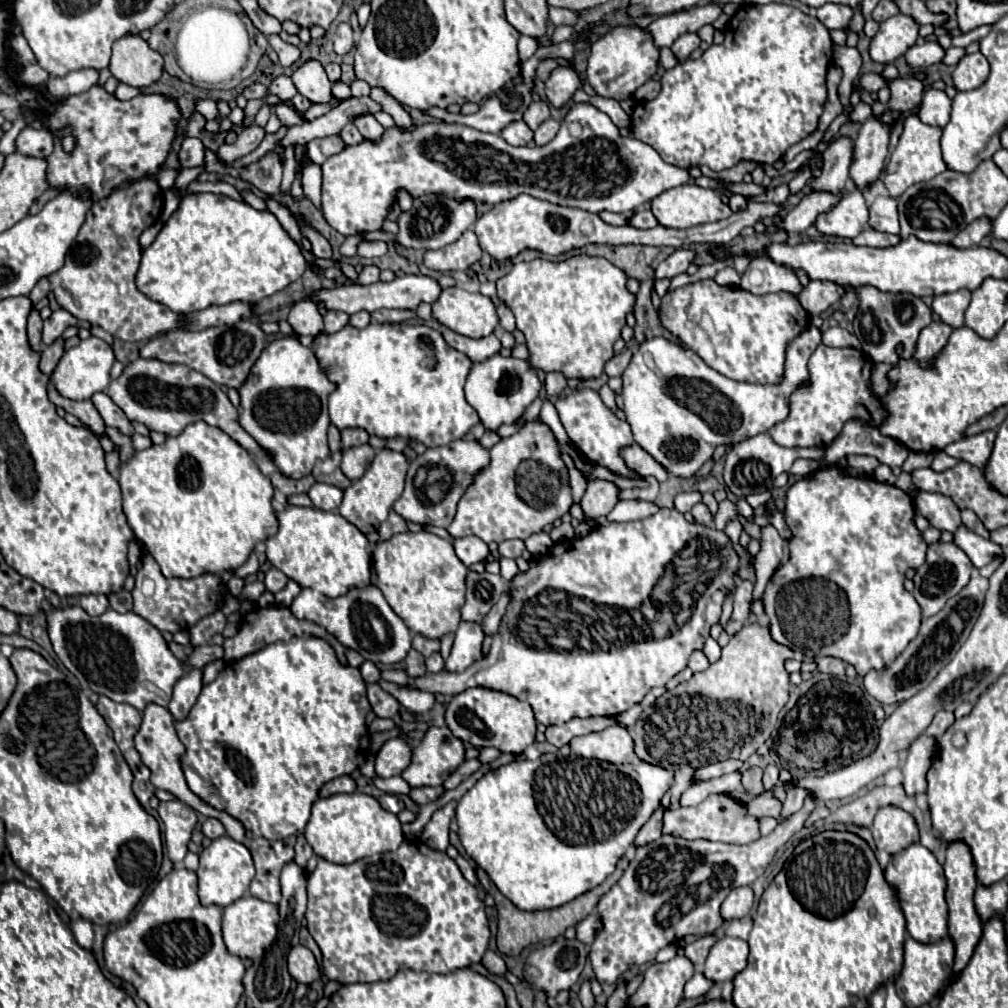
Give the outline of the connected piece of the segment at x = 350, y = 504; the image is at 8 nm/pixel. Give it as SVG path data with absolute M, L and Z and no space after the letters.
M380 450L376 454L376 458L372 460L372 464L368 466L366 474L352 482L346 490L344 490L344 500L338 508L338 512L352 522L362 534L370 534L374 530L378 530L378 526L388 518L390 506L394 504L394 500L398 500L398 496L404 490L404 476L406 476L406 468L408 462L404 458L404 454L400 452L392 452L392 450Z

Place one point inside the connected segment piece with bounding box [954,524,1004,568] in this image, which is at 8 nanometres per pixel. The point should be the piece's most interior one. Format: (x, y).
(981, 551)

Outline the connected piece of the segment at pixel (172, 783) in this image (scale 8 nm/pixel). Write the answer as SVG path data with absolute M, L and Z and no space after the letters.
M148 704L148 706L144 708L144 712L142 712L142 726L140 726L140 730L136 732L136 736L134 736L134 746L136 746L136 750L138 750L140 758L142 758L142 762L150 768L150 772L152 772L152 778L150 778L150 780L152 780L152 784L154 784L156 788L162 788L162 790L172 792L178 800L184 800L186 804L190 804L196 812L200 812L200 814L204 814L204 816L218 818L218 820L224 824L226 834L228 834L230 838L234 838L234 840L238 840L238 842L244 842L244 840L246 840L246 838L244 838L244 828L242 828L242 824L238 824L238 820L234 820L232 816L226 816L226 812L214 812L214 808L206 808L206 804L202 804L202 800L198 800L198 796L194 796L194 794L186 788L186 780L184 780L182 768L180 768L180 764L178 764L178 756L182 756L184 746L182 746L182 742L180 742L178 736L176 736L174 718L172 718L172 714L170 714L168 708L158 706L158 704Z

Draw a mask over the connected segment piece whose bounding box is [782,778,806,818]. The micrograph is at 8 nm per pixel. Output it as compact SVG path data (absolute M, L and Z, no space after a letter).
M794 778L794 786L786 792L786 800L784 800L784 806L782 806L782 818L798 812L802 808L802 804L804 804L804 798L806 798L806 790Z

